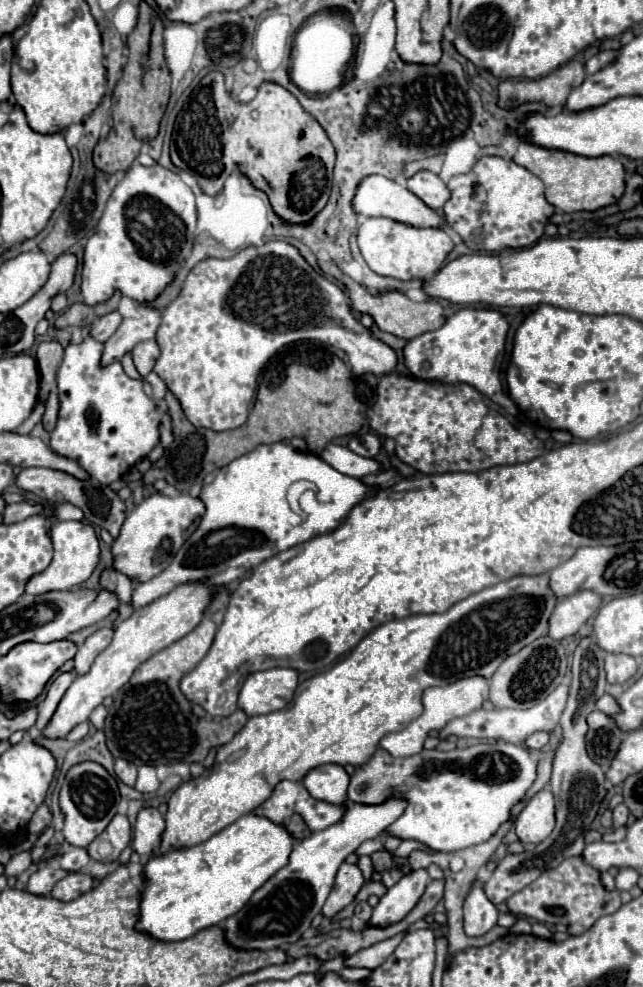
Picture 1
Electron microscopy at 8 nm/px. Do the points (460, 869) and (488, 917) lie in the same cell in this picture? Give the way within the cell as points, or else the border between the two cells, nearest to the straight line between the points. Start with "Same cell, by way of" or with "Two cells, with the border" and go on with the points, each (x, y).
Two cells, with the border (480, 878), (472, 885), (472, 890), (469, 892), (463, 906), (465, 934), (471, 938), (478, 938), (490, 932), (497, 925)

